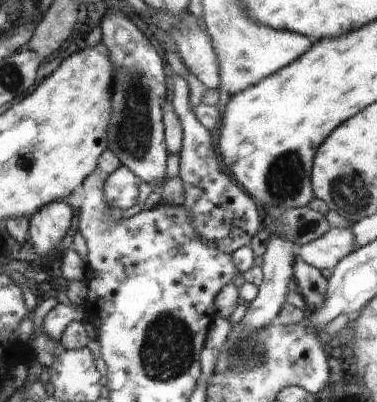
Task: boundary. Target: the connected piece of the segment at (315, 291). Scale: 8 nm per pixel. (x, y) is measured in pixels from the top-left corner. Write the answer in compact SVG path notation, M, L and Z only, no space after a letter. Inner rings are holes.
M298 255L294 259L292 269L298 291L304 297L306 304L311 309L320 309L326 301L327 279L322 276L320 270L302 261Z

